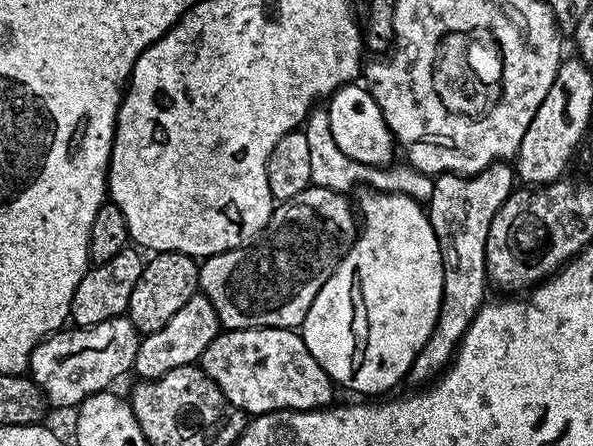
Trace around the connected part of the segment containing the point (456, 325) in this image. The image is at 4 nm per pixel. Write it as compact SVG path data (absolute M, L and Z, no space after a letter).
M502 161L493 163L478 175L439 175L432 183L433 196L429 199L429 207L427 203L427 214L431 229L435 229L435 237L439 241L443 257L443 297L435 329L409 370L410 380L433 381L440 376L453 362L453 357L461 346L461 339L486 302L487 233L491 229L495 213L499 213L503 201L507 201L507 197L515 189L515 171L508 162Z

